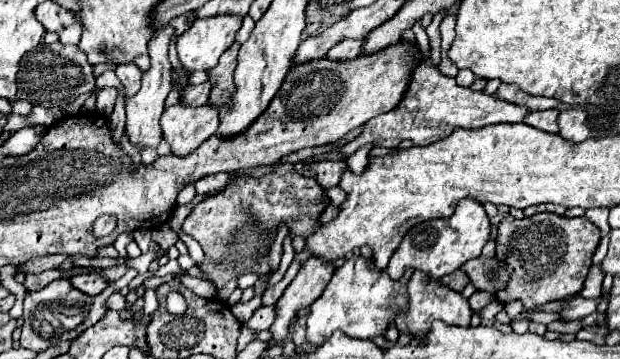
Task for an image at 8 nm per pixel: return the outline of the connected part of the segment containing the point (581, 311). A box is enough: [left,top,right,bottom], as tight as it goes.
[561,293,603,319]

